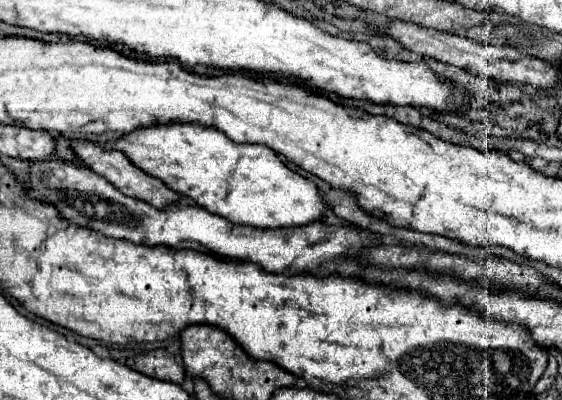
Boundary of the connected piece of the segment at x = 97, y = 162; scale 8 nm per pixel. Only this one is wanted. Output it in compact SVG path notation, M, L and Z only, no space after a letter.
M72 142L72 150L76 152L76 156L88 166L92 168L94 172L98 172L100 176L104 176L112 186L116 186L122 194L128 194L132 198L138 198L138 200L144 200L156 208L166 208L168 204L176 204L176 202L182 202L182 196L178 192L172 192L170 188L164 186L162 180L158 178L152 178L148 174L144 174L142 170L138 170L122 152L118 150L102 150L102 146L94 144L94 142Z

